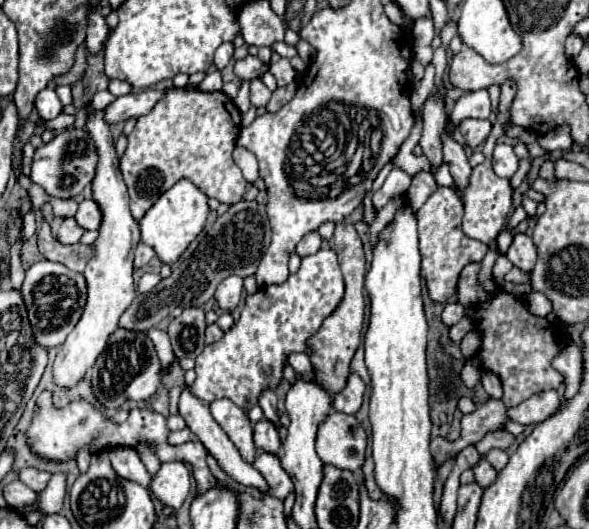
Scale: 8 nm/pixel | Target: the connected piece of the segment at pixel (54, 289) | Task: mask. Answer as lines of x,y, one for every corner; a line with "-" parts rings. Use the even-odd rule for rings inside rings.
38,261
26,271
26,279
22,283
22,295
28,309
28,319
34,329
34,337
46,349
58,347
64,343
68,333
74,329
82,315
82,307
86,305
86,281
82,273
74,273
62,263

